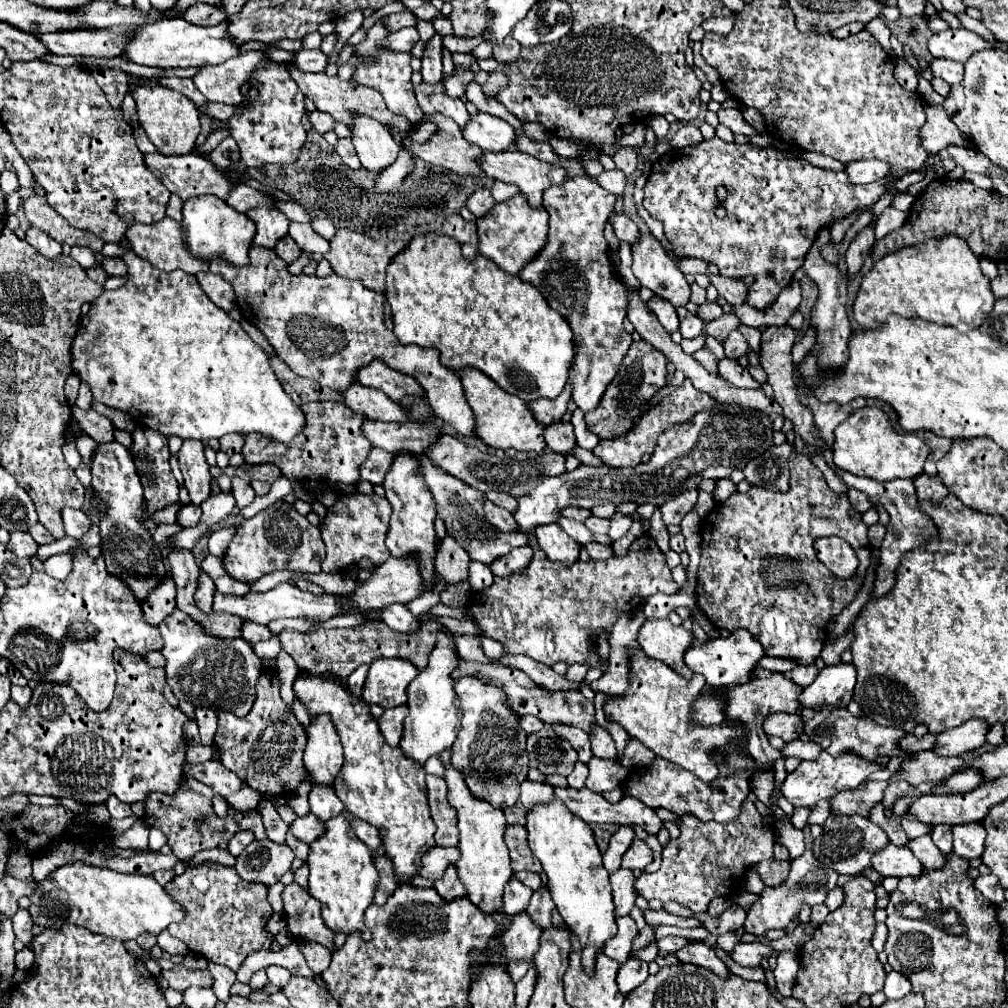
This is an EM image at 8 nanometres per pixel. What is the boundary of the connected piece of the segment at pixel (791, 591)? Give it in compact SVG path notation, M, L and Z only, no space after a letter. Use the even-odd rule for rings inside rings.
M791 453L789 455L789 471L791 471L791 479L789 479L789 491L787 493L773 493L773 491L767 491L767 489L761 489L761 487L751 487L747 493L733 493L727 501L719 503L701 523L701 565L699 565L699 571L697 571L697 607L707 615L707 619L715 625L715 627L721 627L721 629L727 629L727 631L735 631L735 629L747 629L753 639L759 639L759 643L763 643L763 649L765 649L765 655L767 657L783 657L783 659L795 659L799 665L811 665L815 663L815 659L819 657L823 645L825 645L825 639L827 639L827 633L825 633L825 627L827 623L831 621L831 617L837 617L857 595L857 591L861 589L863 585L863 577L865 577L865 569L869 567L869 555L871 555L871 549L869 549L869 539L867 539L867 525L863 523L861 519L861 513L855 511L855 507L851 507L849 503L849 497L847 493L835 493L823 473L811 463L811 459L807 455L799 455L799 453ZM829 535L837 535L841 539L845 539L847 543L851 543L855 549L857 549L857 557L861 557L859 561L859 569L857 569L857 575L853 579L839 579L835 577L829 569L825 569L825 565L817 559L815 555L815 549L813 549L813 543L815 539L819 537L829 537Z

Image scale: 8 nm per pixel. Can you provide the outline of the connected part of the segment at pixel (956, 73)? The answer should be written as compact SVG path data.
M933 59L931 69L933 69L935 77L945 79L949 85L955 85L955 83L963 81L963 63L947 61L947 59Z

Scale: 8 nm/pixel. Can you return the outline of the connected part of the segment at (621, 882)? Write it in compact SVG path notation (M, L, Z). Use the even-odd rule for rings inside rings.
M619 869L609 875L613 887L613 903L615 903L615 917L629 915L629 909L635 905L635 887L633 887L633 873L629 869Z

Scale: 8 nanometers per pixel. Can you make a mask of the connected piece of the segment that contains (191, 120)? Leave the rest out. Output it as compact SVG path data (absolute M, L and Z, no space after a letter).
M131 77L129 85L133 89L133 97L137 103L139 123L145 129L149 141L157 147L161 155L185 155L195 149L195 141L199 135L199 113L193 101L189 101L183 93L171 89L141 89L149 85L157 85L157 79L137 79Z

